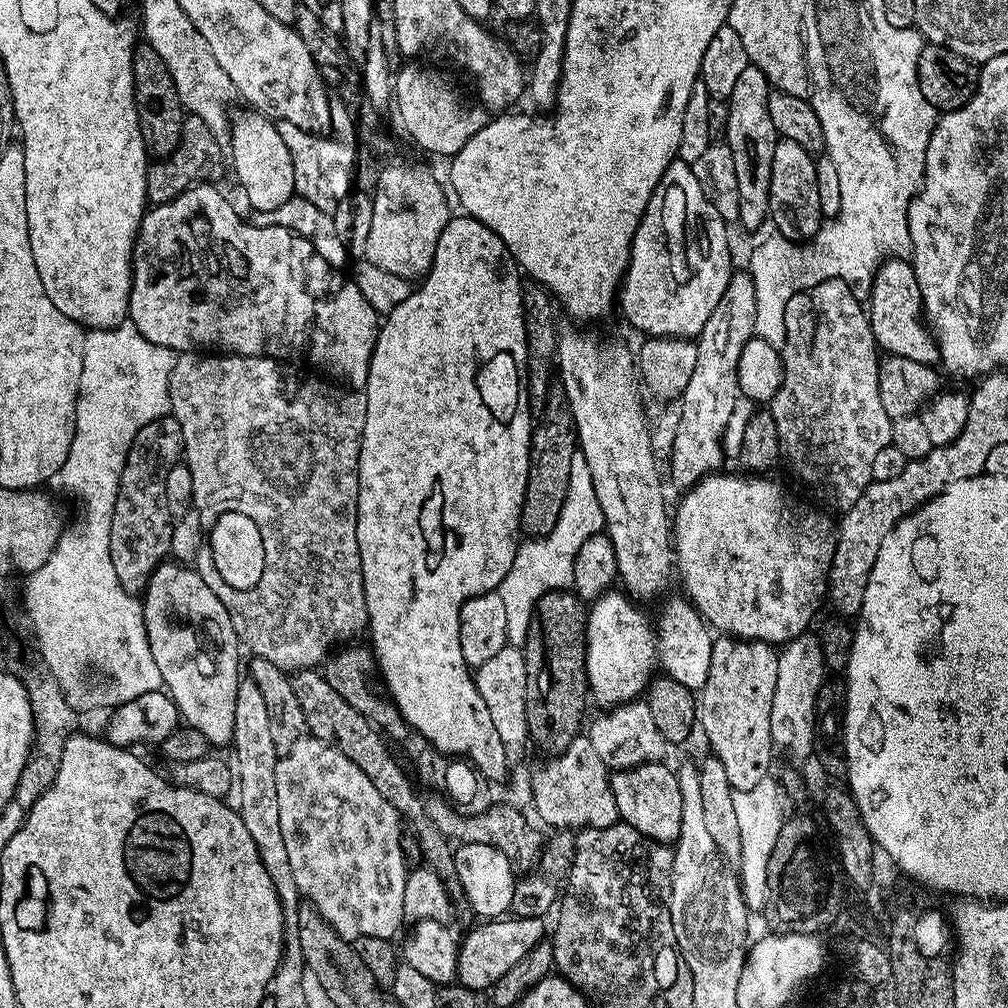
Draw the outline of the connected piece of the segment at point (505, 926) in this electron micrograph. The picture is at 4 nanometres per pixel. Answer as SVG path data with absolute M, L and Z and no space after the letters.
M498 918L480 923L461 939L459 958L456 960L457 981L476 991L487 991L522 960L543 938L545 921L541 918Z

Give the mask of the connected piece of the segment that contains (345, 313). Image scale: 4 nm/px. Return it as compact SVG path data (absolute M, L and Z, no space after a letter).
M211 183L195 184L193 188L187 188L185 192L180 192L170 202L149 207L147 211L145 211L144 218L140 221L140 229L136 232L136 241L132 247L132 285L130 286L130 298L128 299L128 320L131 324L135 326L147 340L163 348L169 348L169 350L175 354L183 354L193 350L215 350L217 353L230 356L268 356L272 360L279 360L281 362L297 362L296 360L301 360L302 363L309 364L309 366L304 366L315 370L317 373L323 374L329 381L339 382L341 385L347 386L352 390L367 389L368 375L370 374L370 358L372 357L372 351L376 345L378 313L370 306L370 302L366 302L366 298L362 298L362 290L358 290L358 286L351 279L344 280L343 275L345 273L339 268L332 268L330 262L326 262L326 259L318 254L306 237L302 237L298 233L294 233L290 229L283 228L282 226L266 226L265 228L259 228L258 226L250 224L247 219L242 218L242 220L240 220L239 214L232 209L231 202L228 201L218 189L212 187L216 186L213 186Z

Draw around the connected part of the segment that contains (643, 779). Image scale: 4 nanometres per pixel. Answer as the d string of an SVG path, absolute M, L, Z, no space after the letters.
M664 762L649 763L613 771L610 779L620 820L648 839L672 846L682 830L682 790L678 786L676 772L666 765Z

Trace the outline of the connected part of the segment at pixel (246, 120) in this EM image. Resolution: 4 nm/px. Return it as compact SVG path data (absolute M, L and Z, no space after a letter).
M244 110L240 117L231 121L230 164L236 167L236 176L248 191L248 200L258 211L274 210L282 206L296 191L294 162L290 162L290 150L278 134L276 124L260 112Z

